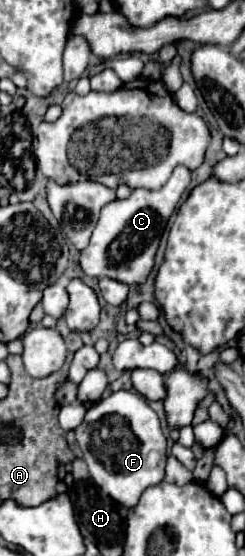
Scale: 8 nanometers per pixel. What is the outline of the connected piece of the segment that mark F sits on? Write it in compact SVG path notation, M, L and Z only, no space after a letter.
M130 390L112 392L86 412L84 422L74 432L76 442L84 452L90 476L122 506L134 508L146 488L164 480L166 436L156 412L148 406L148 400L142 394Z

